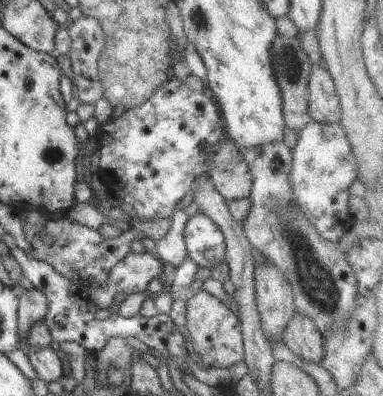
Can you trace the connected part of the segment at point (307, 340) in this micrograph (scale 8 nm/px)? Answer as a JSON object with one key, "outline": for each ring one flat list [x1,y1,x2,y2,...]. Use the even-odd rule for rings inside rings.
{"outline":[[297,310,294,311,288,325,284,327,281,336,281,340,294,355,319,364,324,355,322,339,318,327,306,315,300,315]]}

